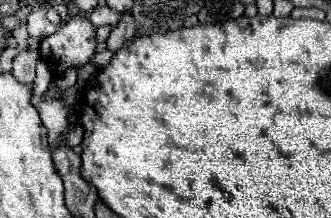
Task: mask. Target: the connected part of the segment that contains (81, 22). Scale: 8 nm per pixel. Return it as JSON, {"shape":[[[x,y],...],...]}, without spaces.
{"shape":[[[71,16],[67,24],[41,40],[39,52],[55,76],[61,76],[71,66],[87,64],[97,48],[95,26],[87,16]]]}

